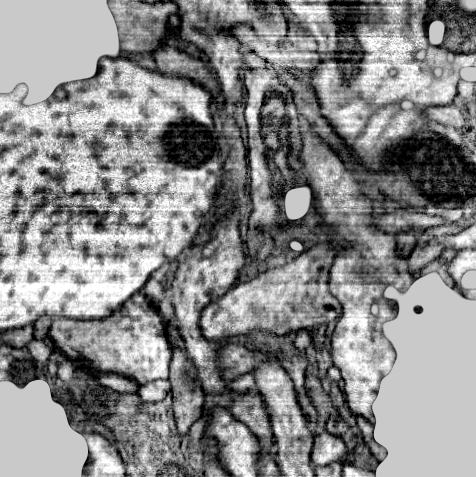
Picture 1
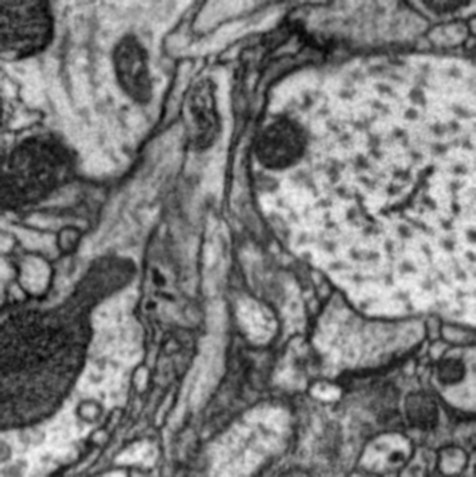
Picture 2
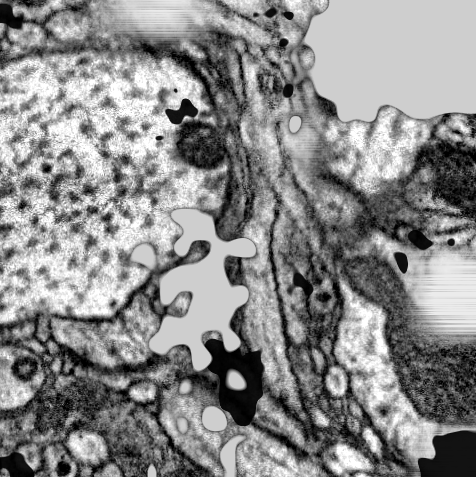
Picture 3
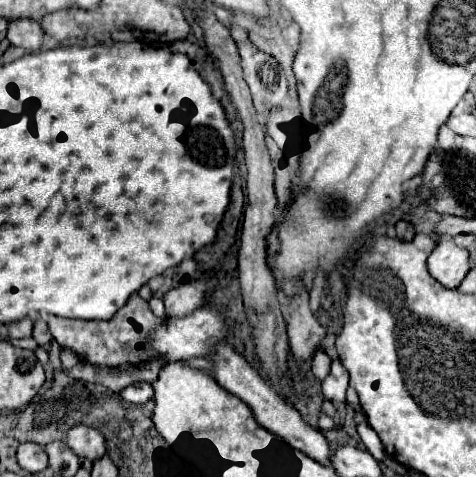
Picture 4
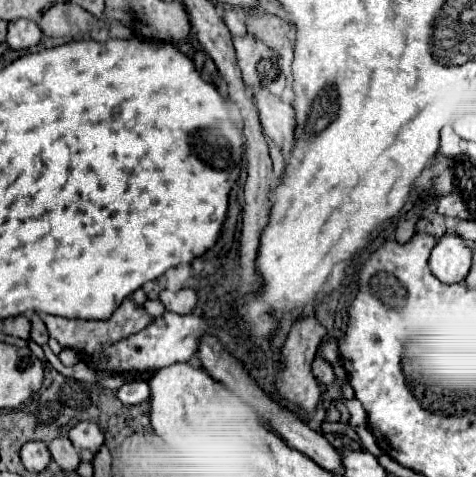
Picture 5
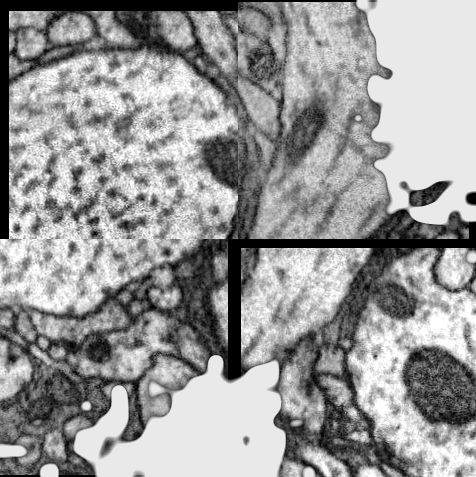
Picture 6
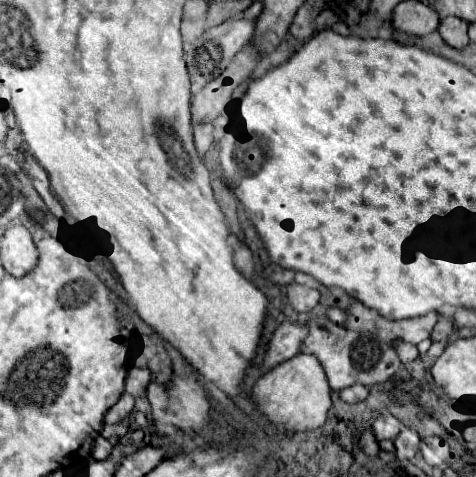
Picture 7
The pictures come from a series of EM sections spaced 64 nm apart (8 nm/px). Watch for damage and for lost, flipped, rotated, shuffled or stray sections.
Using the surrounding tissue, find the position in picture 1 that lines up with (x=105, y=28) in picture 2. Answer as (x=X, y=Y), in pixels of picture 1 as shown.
(x=370, y=28)

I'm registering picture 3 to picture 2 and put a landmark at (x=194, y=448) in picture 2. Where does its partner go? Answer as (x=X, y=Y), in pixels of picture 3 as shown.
(x=281, y=448)

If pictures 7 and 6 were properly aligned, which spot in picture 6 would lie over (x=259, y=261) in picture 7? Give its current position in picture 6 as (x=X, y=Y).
(x=205, y=258)

